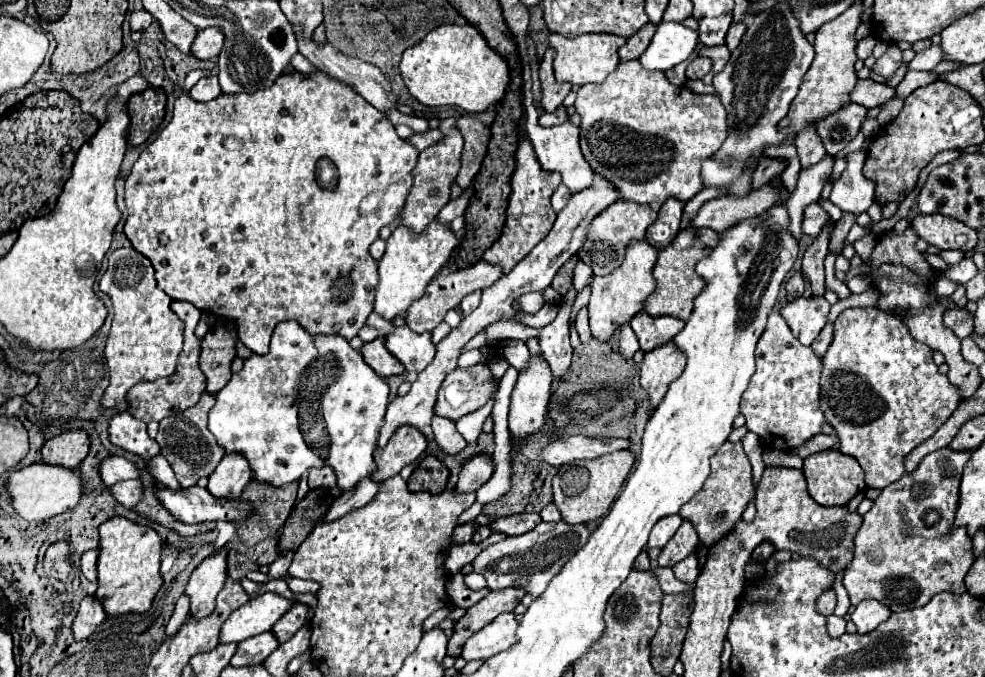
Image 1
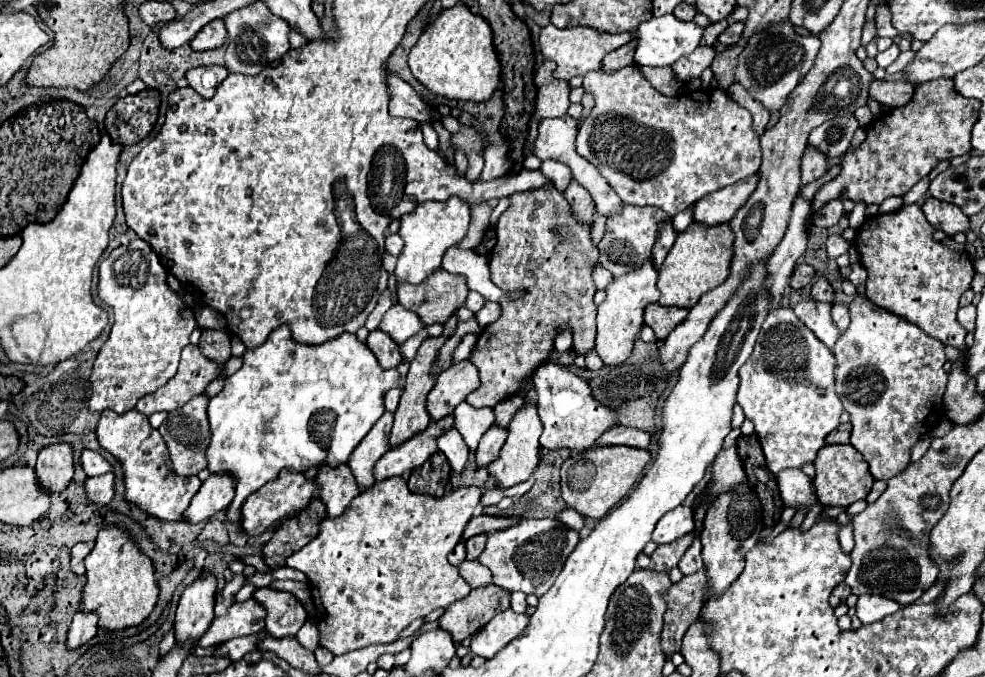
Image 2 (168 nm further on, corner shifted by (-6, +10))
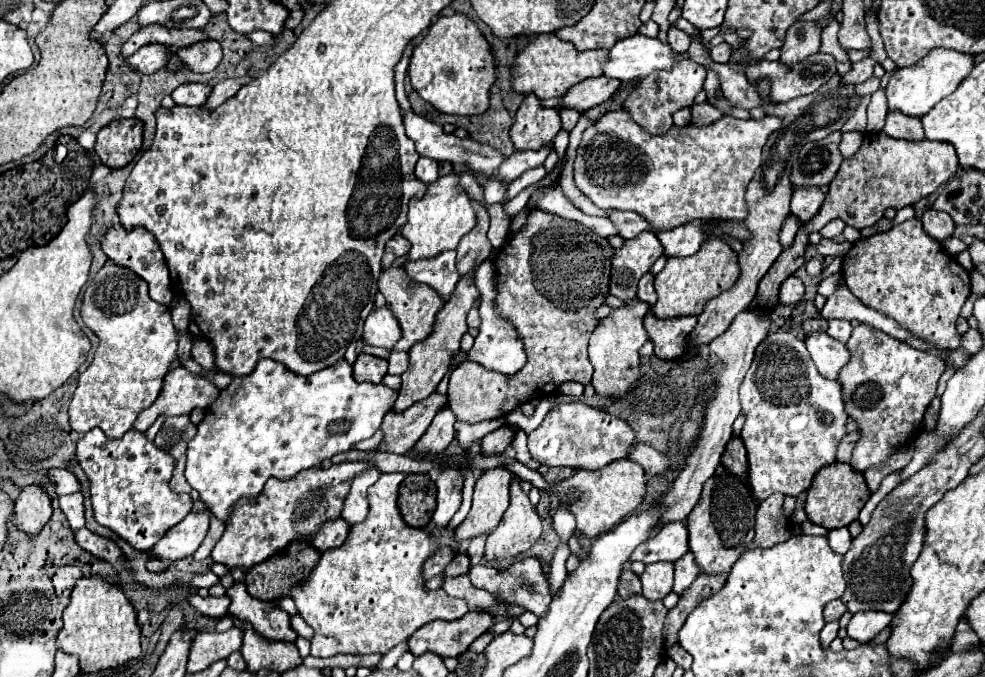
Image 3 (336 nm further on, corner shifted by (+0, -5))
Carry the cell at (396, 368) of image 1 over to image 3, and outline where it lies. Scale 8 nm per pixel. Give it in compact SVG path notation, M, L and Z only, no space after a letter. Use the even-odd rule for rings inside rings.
M358 354L354 362L354 378L358 382L380 384L382 378L386 376L386 370L388 370L388 360L372 354Z

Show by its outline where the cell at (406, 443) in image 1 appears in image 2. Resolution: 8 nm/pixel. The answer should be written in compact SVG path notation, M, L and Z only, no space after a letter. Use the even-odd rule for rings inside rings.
M452 313L450 319L444 323L444 331L442 331L442 335L436 337L436 339L426 339L426 341L420 345L416 357L412 359L410 369L408 369L408 375L406 375L404 393L402 393L402 397L400 397L400 405L398 405L396 413L394 413L394 425L392 425L390 445L402 445L402 441L408 441L410 437L414 437L414 433L420 433L420 431L426 429L426 425L430 423L430 415L428 415L428 411L426 411L426 395L430 393L432 385L436 383L436 377L432 375L432 367L434 367L434 361L436 361L436 357L438 357L440 347L446 343L448 337L454 335L454 331L456 331L456 323L458 323L458 317L456 317L456 313Z

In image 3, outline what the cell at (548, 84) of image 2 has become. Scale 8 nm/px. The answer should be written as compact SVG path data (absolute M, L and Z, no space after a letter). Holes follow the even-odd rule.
M528 94L516 114L510 138L516 150L536 150L554 140L560 130L560 110L544 108L538 96Z

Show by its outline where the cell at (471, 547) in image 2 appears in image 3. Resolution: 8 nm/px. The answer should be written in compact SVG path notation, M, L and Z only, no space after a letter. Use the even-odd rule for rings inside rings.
M458 554L456 560L452 560L446 566L444 574L446 576L458 576L458 574L468 574L468 570L470 570L470 556L468 554Z

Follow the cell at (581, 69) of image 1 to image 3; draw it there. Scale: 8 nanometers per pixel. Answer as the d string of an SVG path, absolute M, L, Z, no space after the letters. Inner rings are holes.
M536 36L524 48L524 52L520 52L518 58L516 58L512 88L516 92L524 92L524 94L534 92L540 100L564 96L576 82L580 82L588 76L602 76L600 60L604 60L604 50L584 50L584 52L580 52L580 50L576 50L574 44L564 42L556 36Z

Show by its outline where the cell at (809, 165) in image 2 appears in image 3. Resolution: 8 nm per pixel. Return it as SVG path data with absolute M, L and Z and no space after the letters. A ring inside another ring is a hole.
M796 188L792 194L790 210L802 222L806 222L820 210L822 202L824 202L824 192L820 188Z

